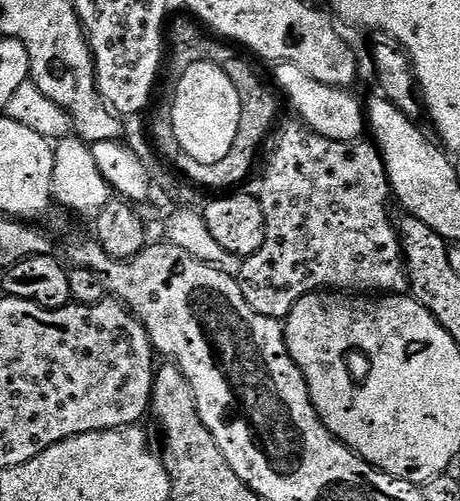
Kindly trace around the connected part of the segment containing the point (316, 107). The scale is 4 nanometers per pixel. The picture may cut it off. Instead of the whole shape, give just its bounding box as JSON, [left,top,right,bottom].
[275,63,365,143]

